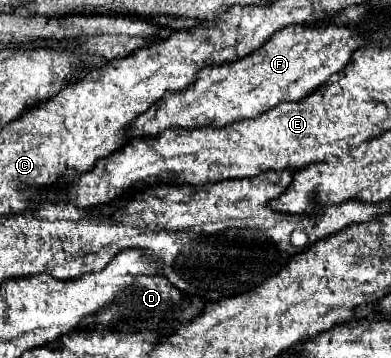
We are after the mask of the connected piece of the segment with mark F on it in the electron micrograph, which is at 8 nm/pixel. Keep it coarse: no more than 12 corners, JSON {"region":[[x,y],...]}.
{"region":[[292,24],[198,72],[132,136],[226,126],[298,102],[364,38]]}

